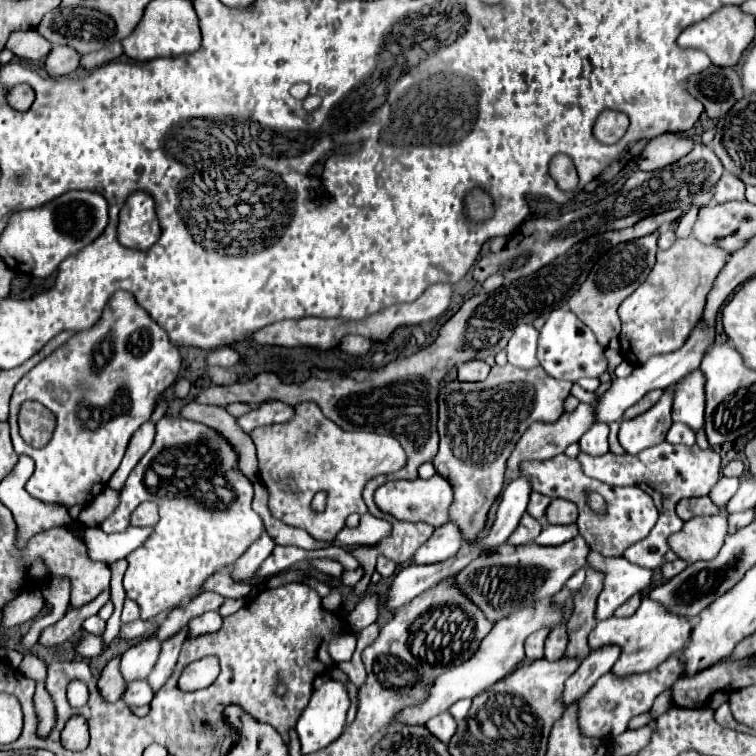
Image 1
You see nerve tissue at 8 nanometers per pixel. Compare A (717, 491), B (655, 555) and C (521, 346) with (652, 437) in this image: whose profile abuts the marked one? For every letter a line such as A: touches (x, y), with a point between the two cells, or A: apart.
A: apart
B: touches (645, 449)
C: apart

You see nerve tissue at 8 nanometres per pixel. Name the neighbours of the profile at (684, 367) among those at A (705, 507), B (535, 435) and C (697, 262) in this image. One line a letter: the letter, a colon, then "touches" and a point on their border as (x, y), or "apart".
A: apart
B: touches (593, 413)
C: touches (670, 351)

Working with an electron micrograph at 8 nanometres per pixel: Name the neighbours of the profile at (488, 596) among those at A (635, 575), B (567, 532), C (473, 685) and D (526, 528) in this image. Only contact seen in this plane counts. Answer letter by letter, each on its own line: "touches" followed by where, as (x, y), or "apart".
A: touches (586, 558)
B: touches (555, 545)
C: touches (529, 606)
D: touches (520, 544)

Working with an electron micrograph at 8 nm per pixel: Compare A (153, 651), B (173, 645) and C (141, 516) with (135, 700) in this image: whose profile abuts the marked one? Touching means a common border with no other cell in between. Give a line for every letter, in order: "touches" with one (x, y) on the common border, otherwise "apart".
A: touches (136, 680)
B: touches (149, 686)
C: apart

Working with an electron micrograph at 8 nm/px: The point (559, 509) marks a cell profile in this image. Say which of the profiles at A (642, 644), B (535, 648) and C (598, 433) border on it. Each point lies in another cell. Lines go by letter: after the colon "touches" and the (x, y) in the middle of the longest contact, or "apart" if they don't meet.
A: apart
B: apart
C: apart

